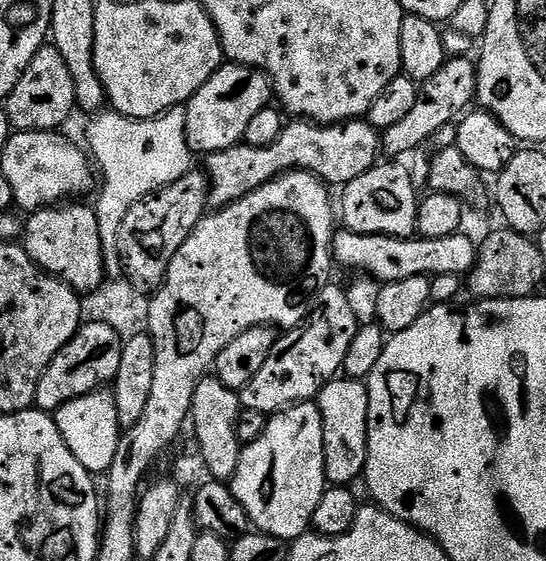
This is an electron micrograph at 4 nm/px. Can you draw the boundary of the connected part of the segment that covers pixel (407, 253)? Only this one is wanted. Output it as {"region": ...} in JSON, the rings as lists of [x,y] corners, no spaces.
{"region":[[[337,230],[333,234],[333,258],[338,269],[354,268],[366,272],[378,285],[403,282],[403,278],[435,277],[455,274],[464,277],[477,261],[478,245],[457,231],[443,238],[406,238],[403,236],[376,236]]]}

